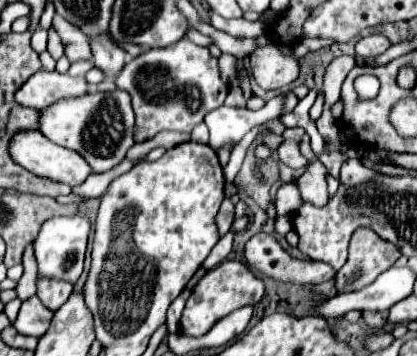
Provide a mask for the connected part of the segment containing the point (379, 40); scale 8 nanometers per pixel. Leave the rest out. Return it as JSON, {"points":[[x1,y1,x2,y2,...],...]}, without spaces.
{"points":[[371,34,371,36,361,38,355,44,355,54,363,56,363,58,371,58,371,56,383,54,389,46,391,46,391,42,389,42,389,38,385,34]]}

